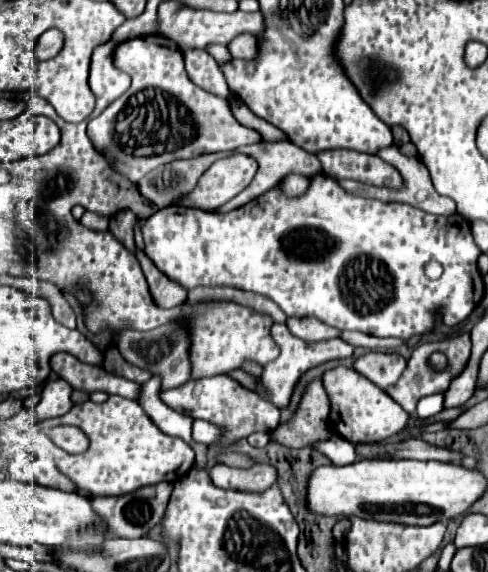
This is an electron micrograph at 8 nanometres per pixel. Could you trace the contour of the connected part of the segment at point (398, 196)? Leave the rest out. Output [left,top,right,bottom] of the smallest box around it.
[340,144,456,215]

